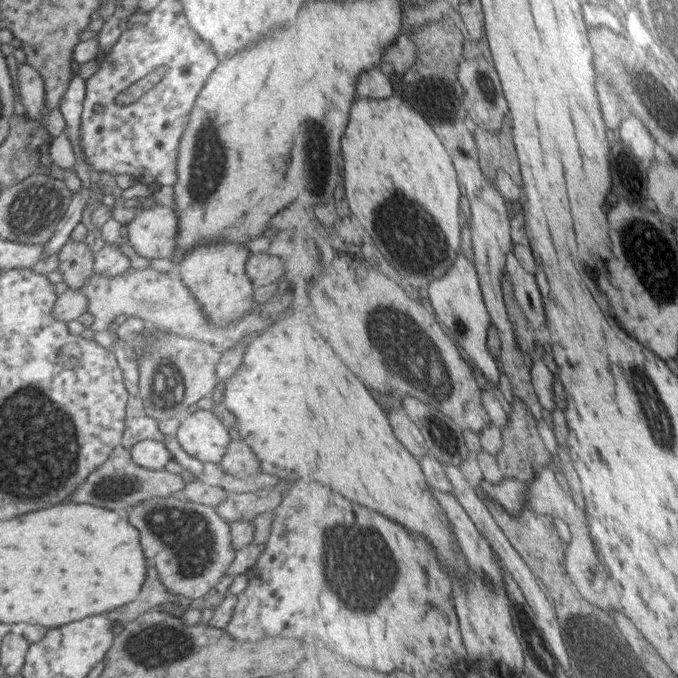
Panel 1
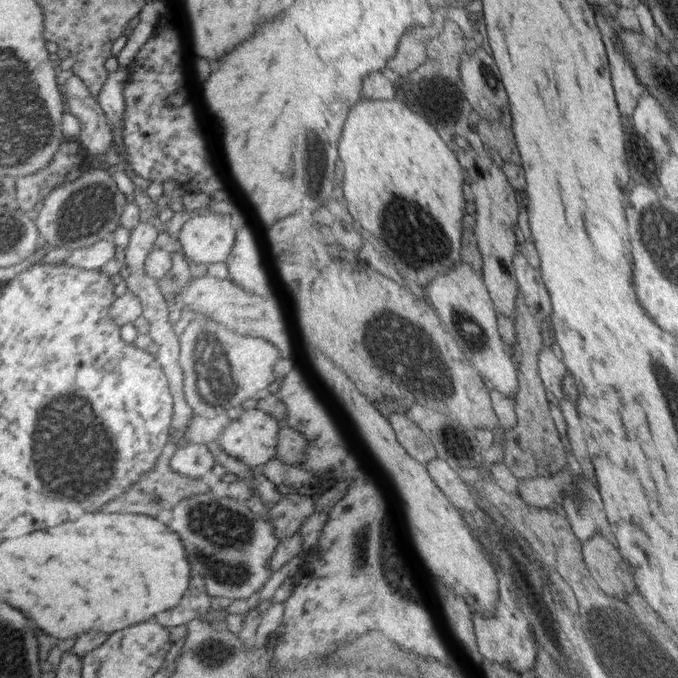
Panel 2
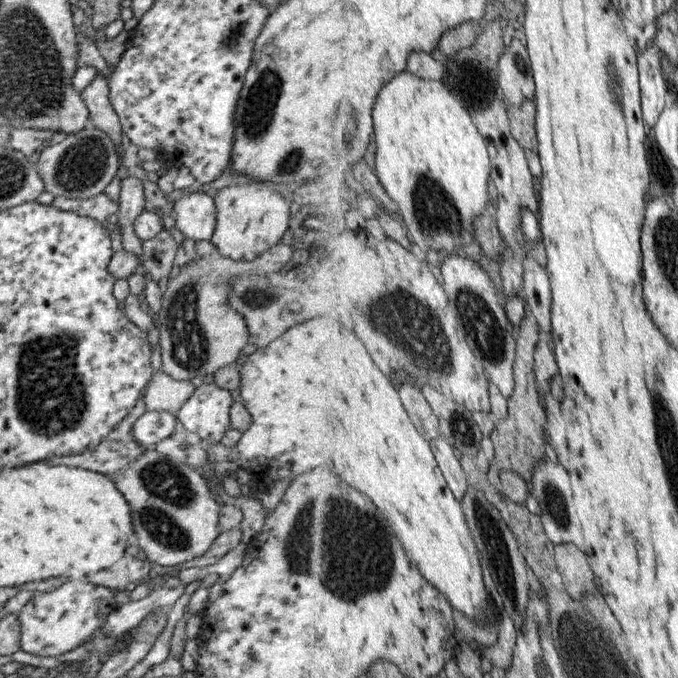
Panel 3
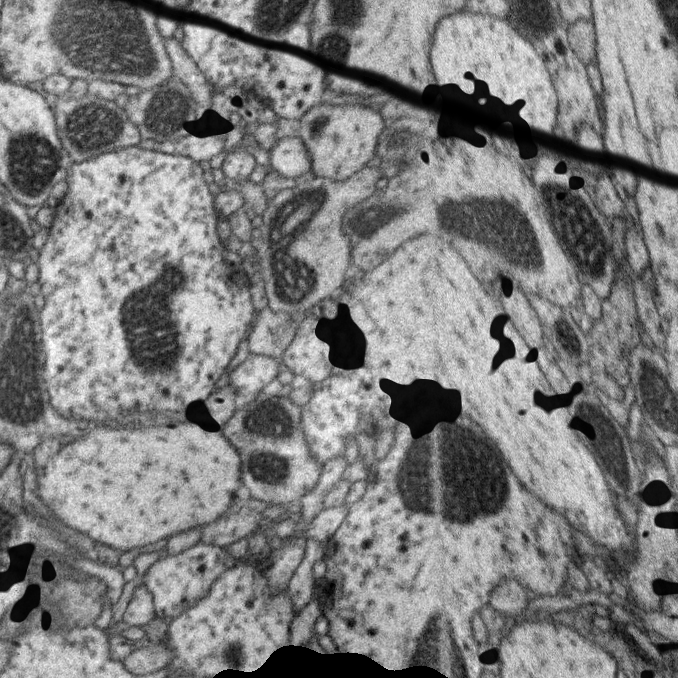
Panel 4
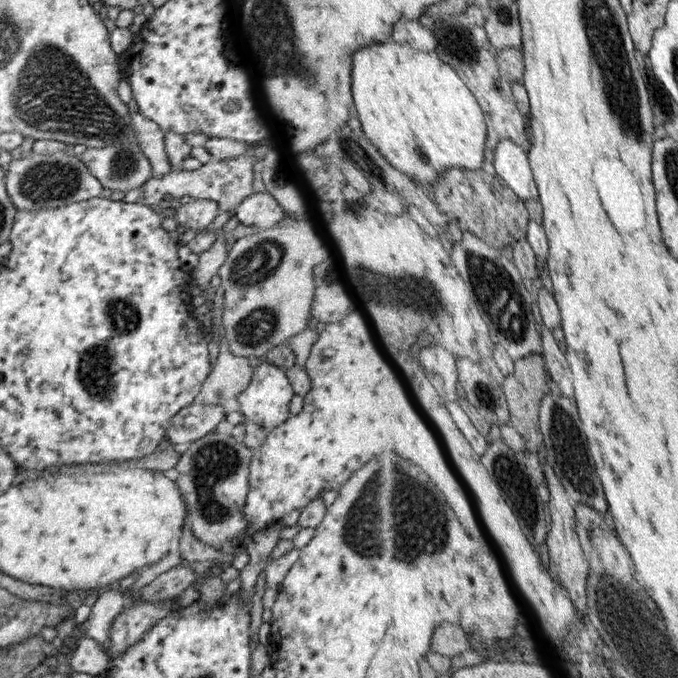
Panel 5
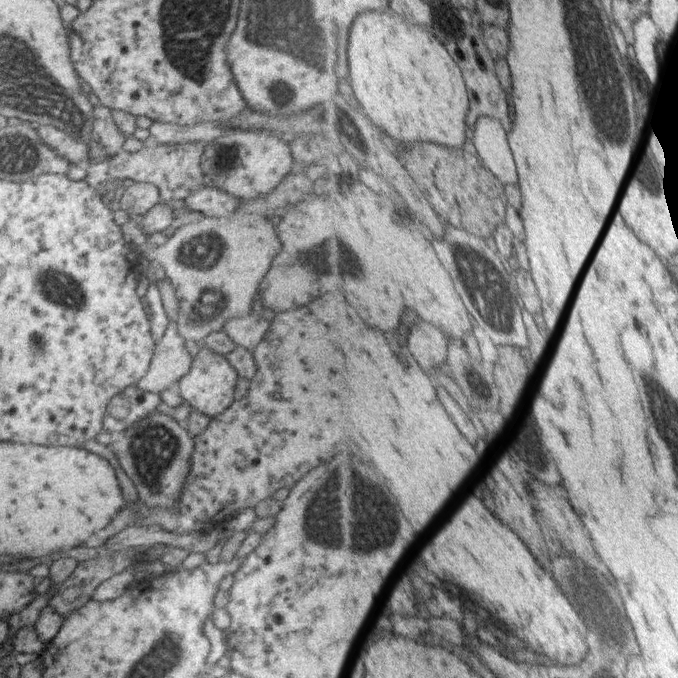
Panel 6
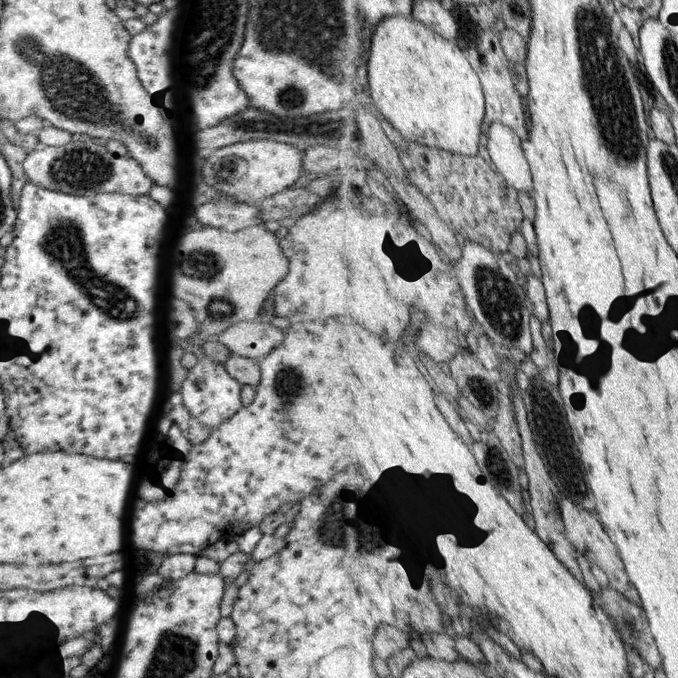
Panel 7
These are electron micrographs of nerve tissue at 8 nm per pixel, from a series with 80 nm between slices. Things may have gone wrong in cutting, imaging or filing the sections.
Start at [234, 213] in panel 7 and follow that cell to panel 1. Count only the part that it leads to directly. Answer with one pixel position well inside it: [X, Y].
[151, 233]

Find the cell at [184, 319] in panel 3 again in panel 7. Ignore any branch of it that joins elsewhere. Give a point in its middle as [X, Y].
[220, 276]

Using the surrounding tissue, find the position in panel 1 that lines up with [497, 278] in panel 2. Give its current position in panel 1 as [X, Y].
[482, 274]

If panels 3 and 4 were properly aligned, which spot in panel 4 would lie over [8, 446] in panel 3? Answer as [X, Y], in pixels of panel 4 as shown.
[119, 408]

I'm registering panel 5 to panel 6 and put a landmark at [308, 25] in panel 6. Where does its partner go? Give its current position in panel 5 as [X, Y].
[307, 52]

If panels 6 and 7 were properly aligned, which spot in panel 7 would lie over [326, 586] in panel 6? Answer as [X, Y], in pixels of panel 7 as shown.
[329, 596]

